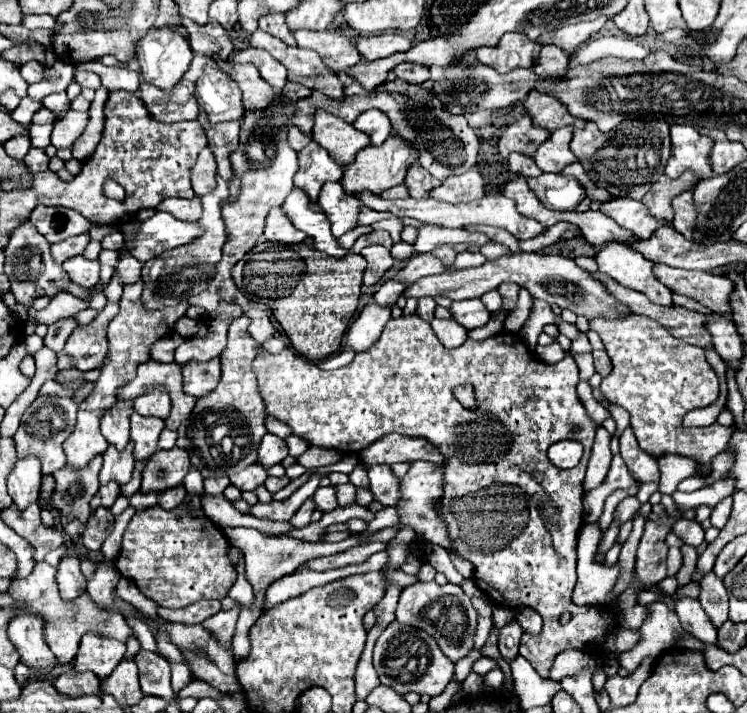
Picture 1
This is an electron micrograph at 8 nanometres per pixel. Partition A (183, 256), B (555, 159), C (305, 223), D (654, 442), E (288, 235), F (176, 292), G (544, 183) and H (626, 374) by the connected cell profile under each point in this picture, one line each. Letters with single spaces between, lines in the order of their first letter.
A F
B
C
D H
E
G

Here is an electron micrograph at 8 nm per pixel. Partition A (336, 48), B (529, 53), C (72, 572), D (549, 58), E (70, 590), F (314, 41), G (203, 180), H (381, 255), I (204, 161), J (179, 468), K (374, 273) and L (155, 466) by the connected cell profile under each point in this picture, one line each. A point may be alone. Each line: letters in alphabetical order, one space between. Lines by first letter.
A F
B
C E
D
G I
H K
J L

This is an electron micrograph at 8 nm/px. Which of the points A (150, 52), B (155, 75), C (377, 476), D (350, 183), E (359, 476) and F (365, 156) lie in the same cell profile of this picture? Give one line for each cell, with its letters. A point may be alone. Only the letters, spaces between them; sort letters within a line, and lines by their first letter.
A B
C
D F
E

